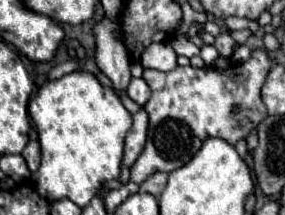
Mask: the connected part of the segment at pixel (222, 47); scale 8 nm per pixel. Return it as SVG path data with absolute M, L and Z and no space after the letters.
M222 33L222 35L218 35L218 37L216 37L216 43L214 43L214 47L218 49L218 53L220 53L220 57L222 57L222 59L228 59L228 57L234 53L236 41L234 41L230 35Z

